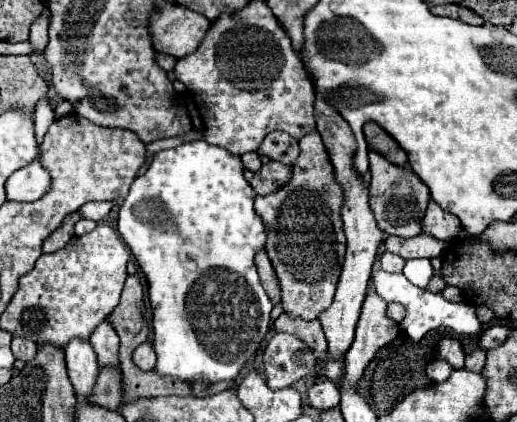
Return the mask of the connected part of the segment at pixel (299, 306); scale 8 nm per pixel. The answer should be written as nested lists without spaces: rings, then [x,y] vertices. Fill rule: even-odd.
[[[316,129],[300,139],[300,149],[302,153],[292,167],[288,187],[282,187],[266,197],[256,197],[254,207],[266,225],[266,253],[280,279],[284,313],[294,319],[300,317],[312,321],[330,307],[342,269],[346,251],[340,217],[344,191],[334,179],[332,163]]]

